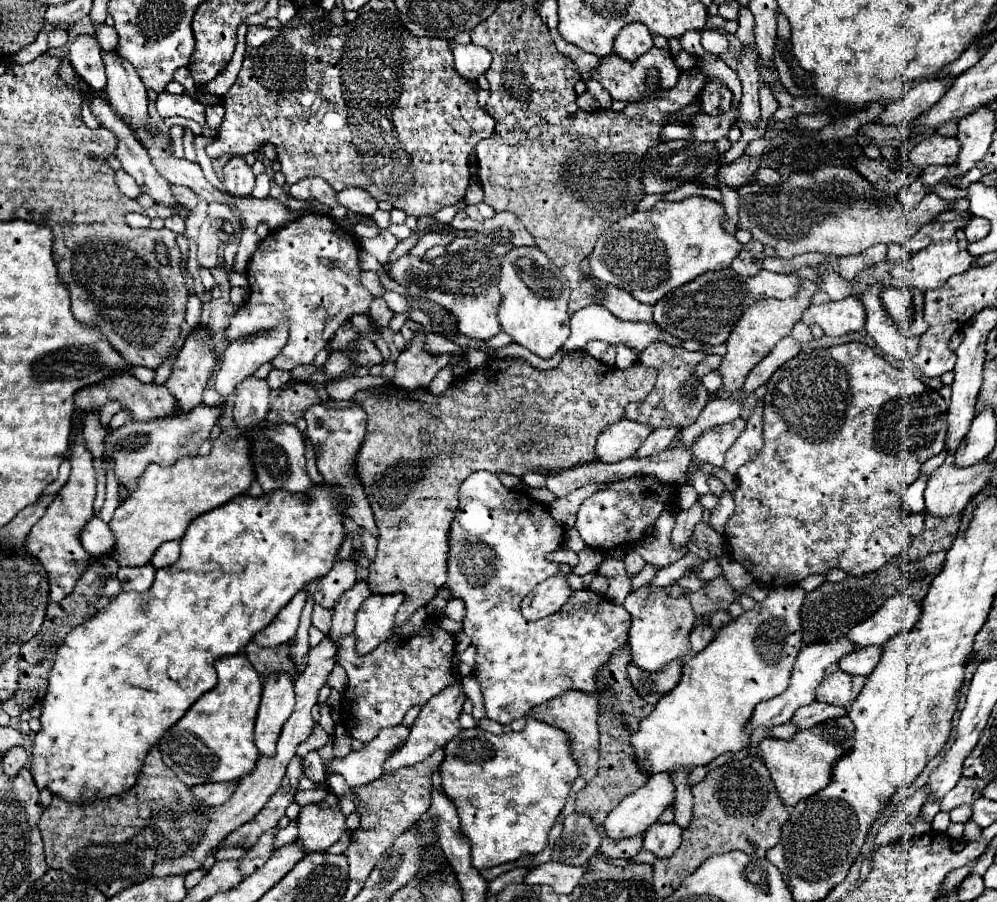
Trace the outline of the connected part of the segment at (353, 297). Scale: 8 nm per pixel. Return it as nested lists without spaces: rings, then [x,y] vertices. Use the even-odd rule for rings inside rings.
[[[306,214],[298,218],[296,222],[290,222],[288,226],[270,232],[254,252],[246,278],[250,284],[250,300],[248,304],[236,312],[230,326],[226,328],[224,336],[228,342],[234,342],[236,338],[252,336],[260,330],[270,330],[272,326],[278,326],[280,322],[288,322],[290,336],[280,356],[272,358],[272,368],[278,370],[292,370],[298,364],[312,364],[314,356],[330,342],[334,332],[356,312],[368,312],[372,294],[358,282],[360,266],[358,266],[358,250],[354,238],[336,238],[332,234],[332,220],[328,216],[320,214]],[[322,260],[330,260],[332,264],[322,264]]]

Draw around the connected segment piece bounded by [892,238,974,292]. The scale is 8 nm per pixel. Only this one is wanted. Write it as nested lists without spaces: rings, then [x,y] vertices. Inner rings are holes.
[[[950,238],[944,242],[932,242],[924,250],[916,252],[908,262],[898,264],[892,274],[906,286],[924,292],[930,288],[940,288],[950,276],[966,272],[972,262],[974,256],[960,250],[956,238]]]

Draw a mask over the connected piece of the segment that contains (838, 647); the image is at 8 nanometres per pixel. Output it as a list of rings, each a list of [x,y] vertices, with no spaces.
[[[838,638],[838,640],[828,642],[828,644],[804,646],[804,648],[800,650],[796,662],[794,662],[788,688],[786,688],[780,696],[770,698],[770,700],[764,700],[764,702],[760,702],[760,704],[756,706],[756,710],[752,712],[754,716],[752,716],[752,720],[748,720],[748,726],[746,726],[748,734],[752,734],[752,732],[754,732],[756,728],[760,728],[760,726],[770,728],[770,726],[786,724],[788,718],[792,718],[792,714],[794,714],[794,710],[796,710],[798,706],[806,706],[806,704],[810,704],[810,702],[814,700],[814,692],[816,692],[818,684],[824,680],[824,670],[826,670],[826,666],[838,662],[844,654],[850,654],[852,650],[854,650],[854,646],[852,646],[846,638]]]

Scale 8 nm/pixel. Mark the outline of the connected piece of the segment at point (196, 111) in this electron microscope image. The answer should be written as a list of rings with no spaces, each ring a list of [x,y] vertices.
[[[162,92],[162,94],[158,94],[156,108],[158,108],[158,114],[162,118],[166,118],[166,116],[182,116],[182,118],[194,120],[202,128],[206,126],[204,104],[196,102],[190,94],[168,94],[168,92]]]

